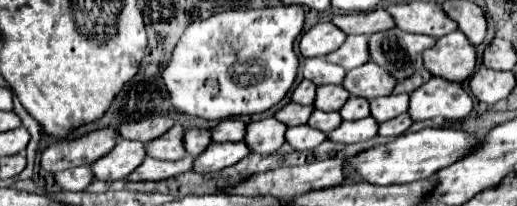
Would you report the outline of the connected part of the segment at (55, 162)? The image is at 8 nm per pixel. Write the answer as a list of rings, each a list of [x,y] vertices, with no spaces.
[[[113,127],[93,131],[81,139],[49,145],[41,155],[41,167],[49,173],[59,173],[79,165],[91,165],[117,145],[119,133]]]

